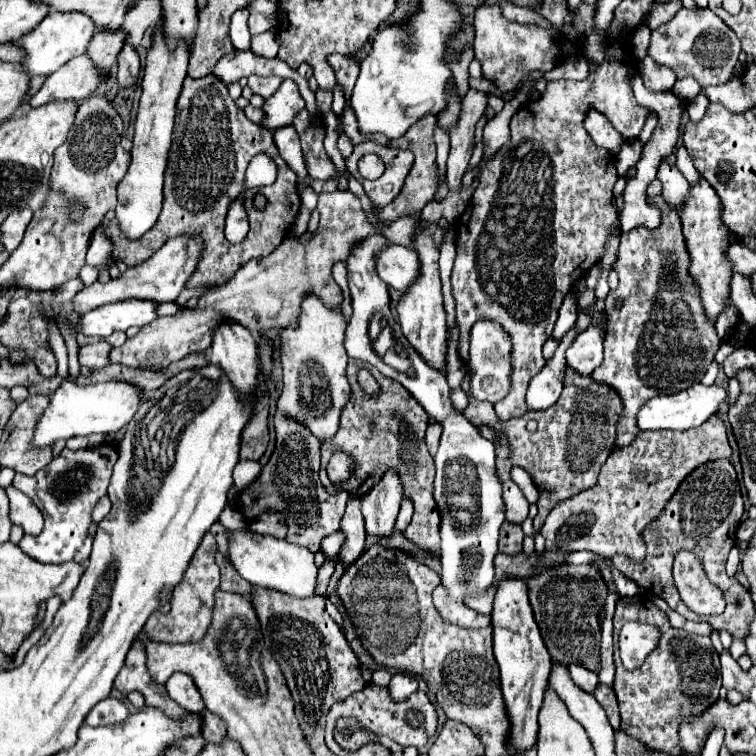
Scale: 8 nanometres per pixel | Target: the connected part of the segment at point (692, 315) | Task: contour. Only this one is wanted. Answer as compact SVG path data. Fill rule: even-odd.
M662 196L648 198L648 202L662 210L662 226L656 230L634 228L622 232L620 254L614 264L620 284L606 298L608 330L604 338L604 360L590 374L594 382L616 390L622 400L624 408L616 428L618 448L628 446L638 434L636 408L658 394L680 392L698 384L722 342L704 312L700 288L688 272L690 256L678 212ZM616 298L624 300L620 310L614 306Z

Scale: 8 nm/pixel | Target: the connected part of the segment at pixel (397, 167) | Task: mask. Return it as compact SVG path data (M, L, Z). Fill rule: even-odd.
M362 142L362 144L356 144L354 146L354 152L350 154L350 158L344 160L346 162L346 168L348 172L364 186L366 190L366 196L376 204L376 206L386 206L388 202L392 202L400 192L402 192L402 186L404 186L404 180L412 168L412 162L414 162L414 156L410 150L398 150L398 148L386 148L386 146L380 146L378 142ZM364 152L376 152L384 164L386 164L386 172L384 176L380 176L378 180L364 180L358 172L358 158L364 154Z

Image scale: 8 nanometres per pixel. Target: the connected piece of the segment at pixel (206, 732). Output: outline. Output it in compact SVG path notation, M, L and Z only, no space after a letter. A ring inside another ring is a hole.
M204 710L202 714L202 736L206 742L220 742L226 738L226 726L224 720L220 720L216 714Z

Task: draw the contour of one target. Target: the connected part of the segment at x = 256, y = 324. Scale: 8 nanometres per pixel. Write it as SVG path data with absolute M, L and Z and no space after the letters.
M332 192L332 194L319 194L316 208L321 216L318 232L310 240L290 240L286 238L272 256L250 260L244 264L236 276L210 290L198 300L198 306L166 318L156 318L152 324L140 328L134 338L128 338L120 348L110 350L110 364L122 364L128 368L154 368L164 370L172 362L192 354L204 352L212 344L212 330L220 322L236 322L248 328L250 332L282 328L284 324L296 320L300 302L308 292L318 294L328 306L342 304L342 292L332 278L332 266L344 256L348 256L348 248L356 240L364 236L376 234L376 228L366 224L366 216L360 208L360 200L352 196L352 192Z

